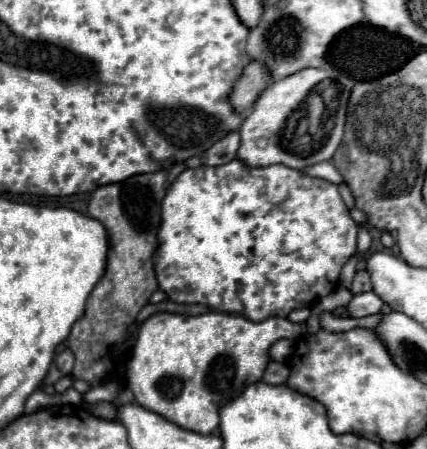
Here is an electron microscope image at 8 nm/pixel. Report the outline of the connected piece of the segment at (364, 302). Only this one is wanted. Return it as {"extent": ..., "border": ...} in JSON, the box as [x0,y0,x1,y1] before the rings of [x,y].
{"extent":[347,291,383,317],"border":[[[369,291],[369,293],[353,295],[353,299],[347,305],[347,311],[351,317],[365,317],[365,315],[379,313],[381,307],[383,307],[383,301],[373,291]]]}

